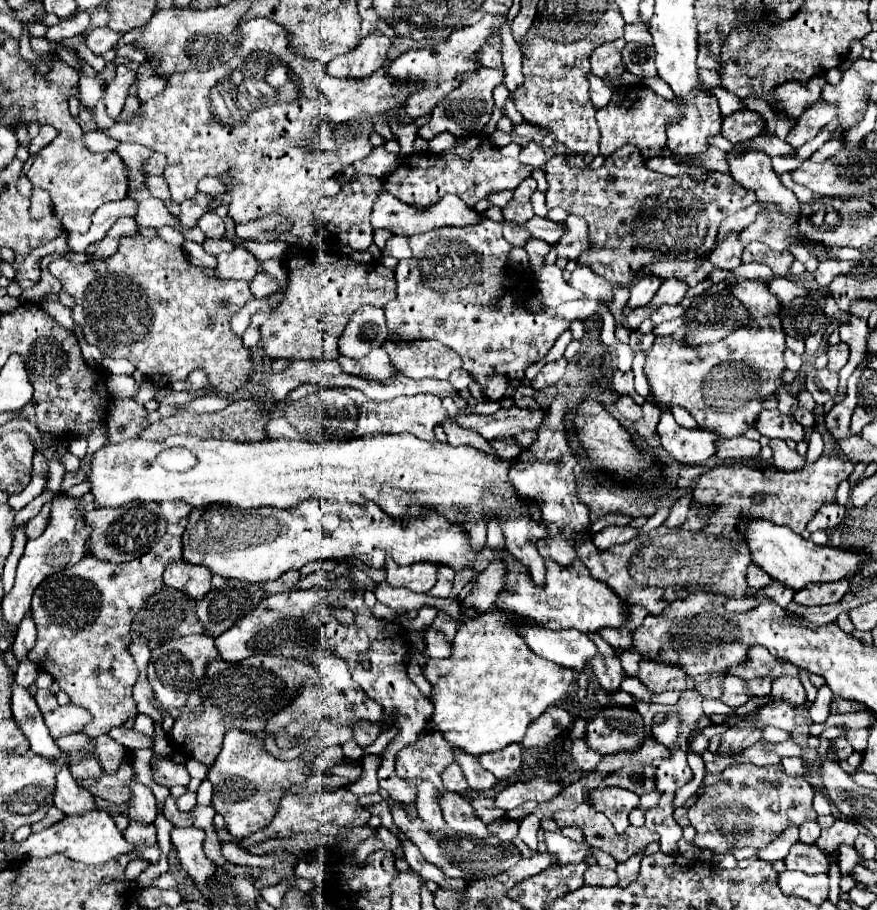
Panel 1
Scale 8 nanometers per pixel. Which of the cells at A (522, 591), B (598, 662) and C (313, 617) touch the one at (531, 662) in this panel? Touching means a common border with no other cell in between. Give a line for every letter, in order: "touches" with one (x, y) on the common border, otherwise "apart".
A: touches (517, 614)
B: apart
C: touches (432, 713)

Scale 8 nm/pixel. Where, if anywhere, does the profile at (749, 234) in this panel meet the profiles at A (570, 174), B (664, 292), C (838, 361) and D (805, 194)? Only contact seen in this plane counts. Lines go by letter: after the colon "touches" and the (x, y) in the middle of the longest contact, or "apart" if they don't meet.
A: touches (743, 187)
B: apart
C: apart
D: touches (791, 191)

